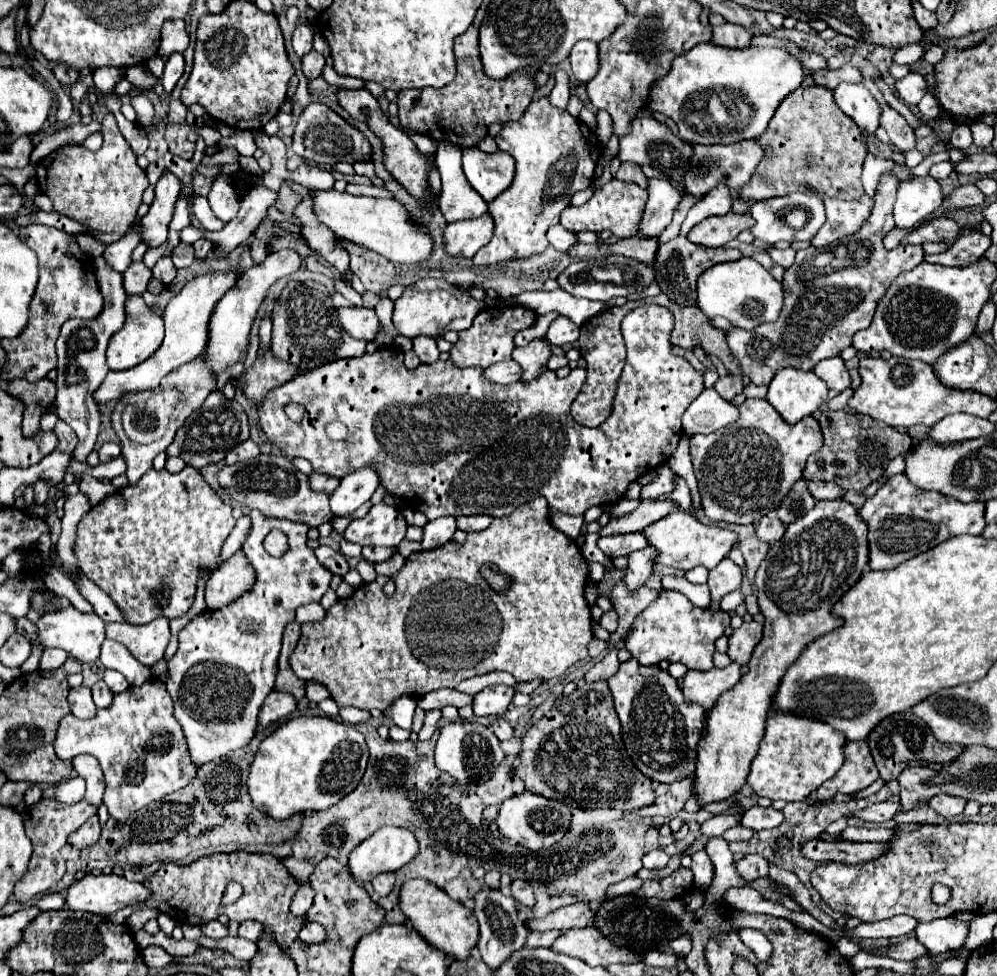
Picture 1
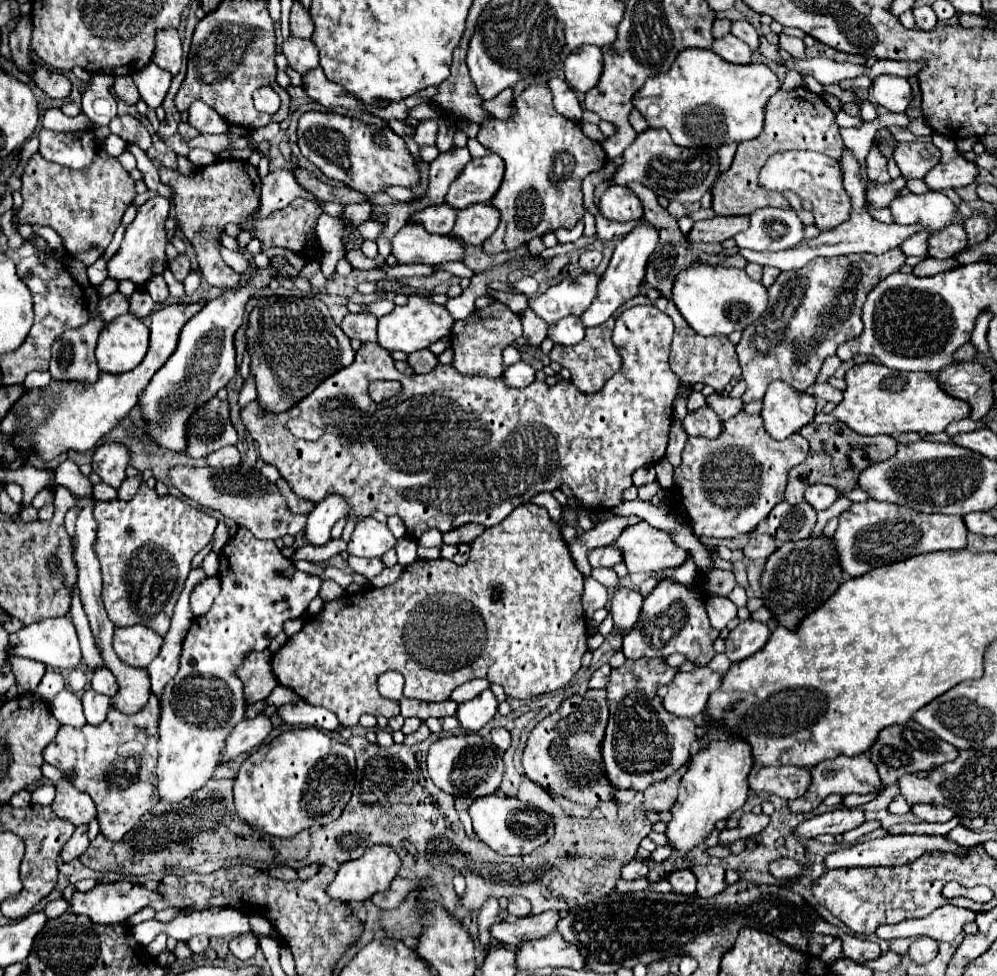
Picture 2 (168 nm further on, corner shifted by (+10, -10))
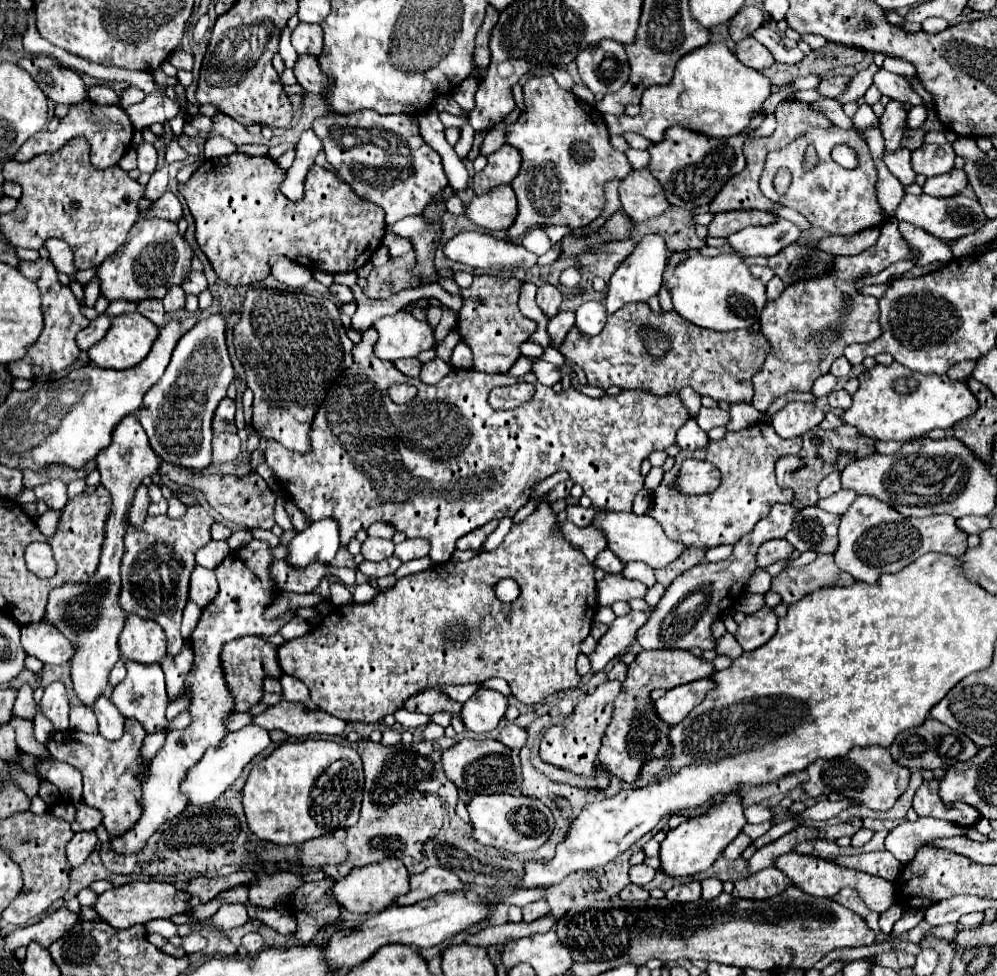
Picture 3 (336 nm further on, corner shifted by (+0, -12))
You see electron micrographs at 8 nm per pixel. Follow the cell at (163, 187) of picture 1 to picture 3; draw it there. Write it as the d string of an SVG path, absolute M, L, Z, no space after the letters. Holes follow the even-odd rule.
M140 199L138 223L132 225L126 245L120 249L120 253L104 259L104 263L96 269L96 277L100 281L100 295L104 295L108 301L124 299L140 303L144 299L164 299L168 287L180 285L186 279L188 271L192 271L192 247L178 233L176 223L168 219L148 217L146 211L150 209L150 205L152 201Z

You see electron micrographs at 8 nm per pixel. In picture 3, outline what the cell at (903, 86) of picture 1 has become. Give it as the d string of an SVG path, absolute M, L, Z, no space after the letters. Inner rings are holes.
M880 69L874 75L874 85L880 89L882 95L886 95L890 99L898 99L908 105L922 105L922 97L910 89L910 85L906 83L906 79L902 75Z

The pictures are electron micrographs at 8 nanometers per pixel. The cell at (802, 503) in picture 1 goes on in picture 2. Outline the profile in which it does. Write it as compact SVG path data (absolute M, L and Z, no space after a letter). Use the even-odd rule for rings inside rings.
M778 503L768 515L768 533L778 541L806 539L816 525L816 511L808 503Z

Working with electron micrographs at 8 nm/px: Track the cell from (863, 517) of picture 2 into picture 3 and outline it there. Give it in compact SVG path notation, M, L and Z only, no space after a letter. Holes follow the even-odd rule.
M864 495L858 497L842 517L840 545L834 557L836 565L856 581L876 583L882 573L896 573L930 551L960 557L968 547L966 539L968 535L956 527L956 519L950 515L930 515L922 519L904 517L882 501Z

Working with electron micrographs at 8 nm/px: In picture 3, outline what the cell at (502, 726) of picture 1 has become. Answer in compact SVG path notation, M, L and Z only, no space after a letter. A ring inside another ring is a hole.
M510 723L500 731L500 741L510 749L520 749L526 743L526 729L520 729L518 725Z

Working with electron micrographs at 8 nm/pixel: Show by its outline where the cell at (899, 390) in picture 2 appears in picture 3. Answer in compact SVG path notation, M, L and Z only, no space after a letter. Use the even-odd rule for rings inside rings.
M900 363L876 365L860 377L860 389L852 395L852 407L844 411L842 421L856 427L862 435L880 441L910 441L924 437L932 429L950 429L956 421L970 417L978 401L964 381L952 381L946 375L922 375Z

